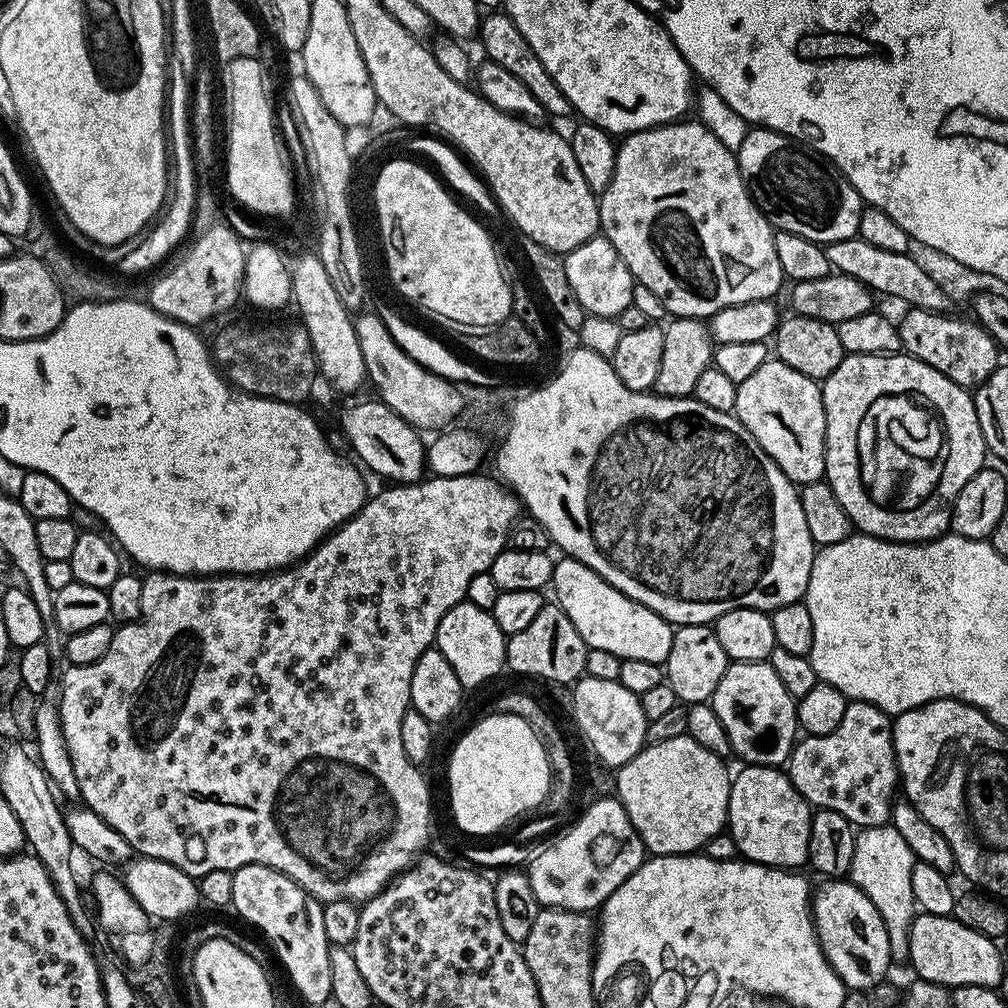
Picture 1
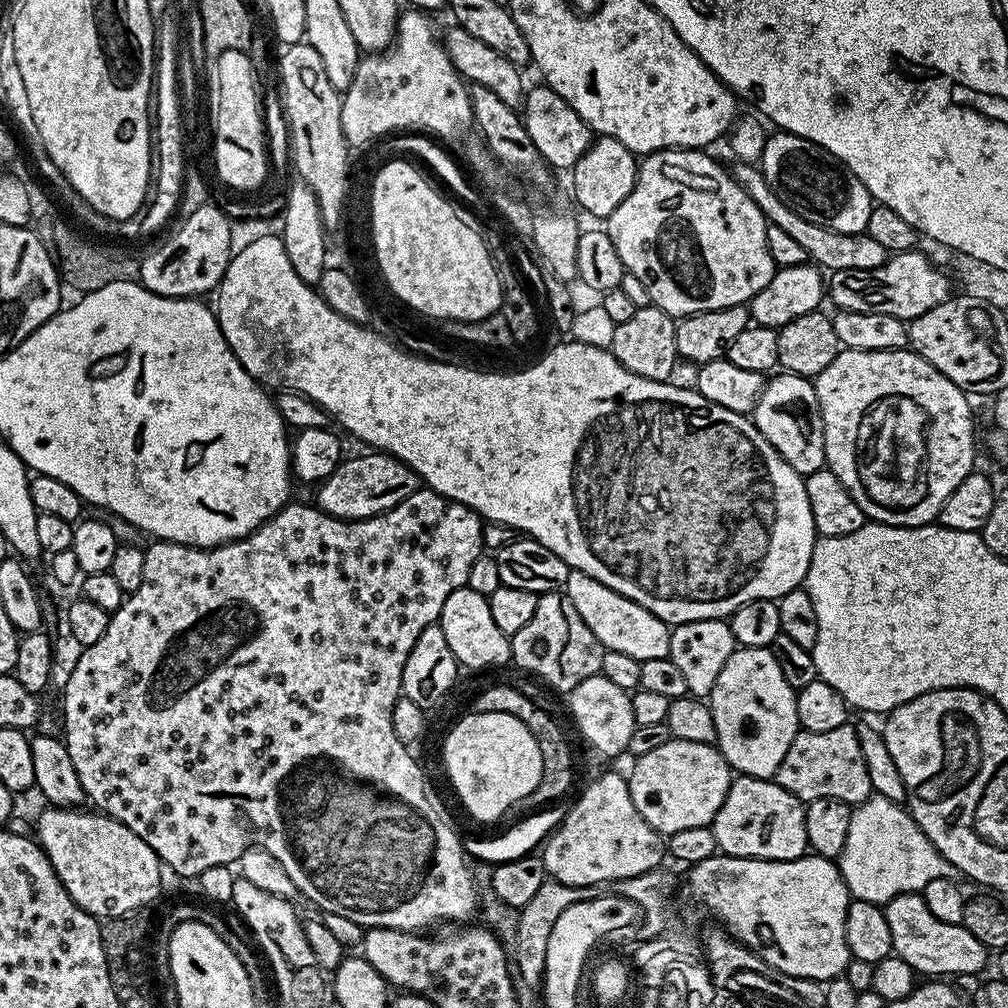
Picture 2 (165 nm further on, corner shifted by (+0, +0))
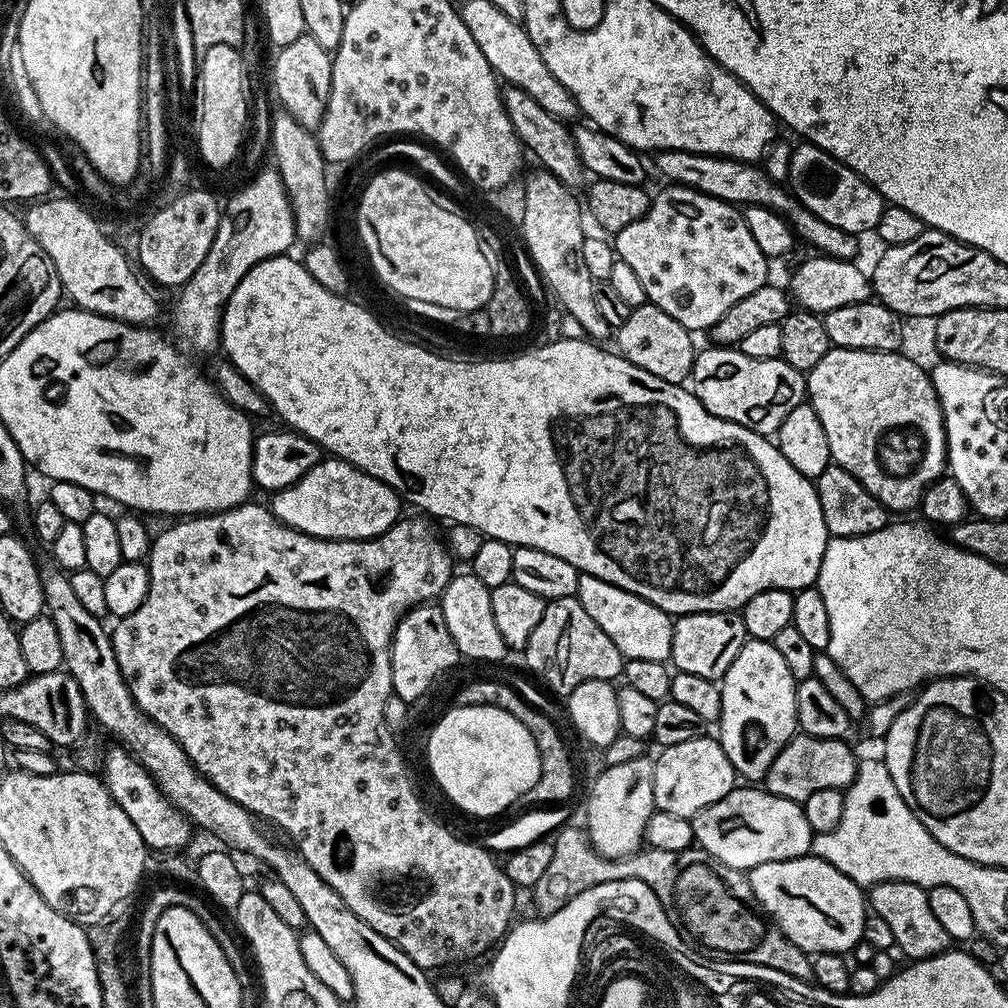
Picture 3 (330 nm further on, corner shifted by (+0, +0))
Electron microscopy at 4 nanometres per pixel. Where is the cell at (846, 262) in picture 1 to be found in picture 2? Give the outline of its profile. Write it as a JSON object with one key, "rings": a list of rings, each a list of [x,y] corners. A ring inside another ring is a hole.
{"rings":[[[737,163],[735,167],[736,181],[746,190],[746,194],[750,194],[750,198],[756,203],[758,210],[762,210],[764,219],[769,224],[786,230],[786,234],[792,235],[802,246],[802,250],[806,250],[809,261],[815,262],[821,269],[831,270],[832,272],[838,270],[874,270],[888,260],[890,253],[882,250],[882,246],[878,242],[874,242],[874,238],[870,238],[863,232],[842,234],[838,230],[823,228],[799,216],[793,208],[780,201],[778,194],[774,194],[774,190],[770,190],[770,186],[759,166]]]}

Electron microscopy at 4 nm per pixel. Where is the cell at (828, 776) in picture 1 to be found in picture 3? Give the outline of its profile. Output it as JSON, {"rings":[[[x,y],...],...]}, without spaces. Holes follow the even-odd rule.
{"rings":[[[803,734],[793,736],[784,745],[778,758],[770,762],[770,770],[764,775],[762,781],[764,791],[803,805],[804,800],[810,798],[810,794],[815,794],[817,790],[847,789],[852,783],[853,776],[856,775],[858,763],[858,756],[852,753],[848,742],[844,738],[831,740]]]}

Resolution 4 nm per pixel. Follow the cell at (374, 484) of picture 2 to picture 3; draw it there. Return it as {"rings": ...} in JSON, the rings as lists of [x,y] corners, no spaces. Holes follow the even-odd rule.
{"rings":[[[322,458],[306,474],[292,485],[277,491],[270,501],[272,513],[286,526],[323,540],[368,540],[372,536],[381,536],[390,526],[401,519],[401,497],[390,485],[384,484],[378,478],[358,470],[352,464],[335,458]]]}

